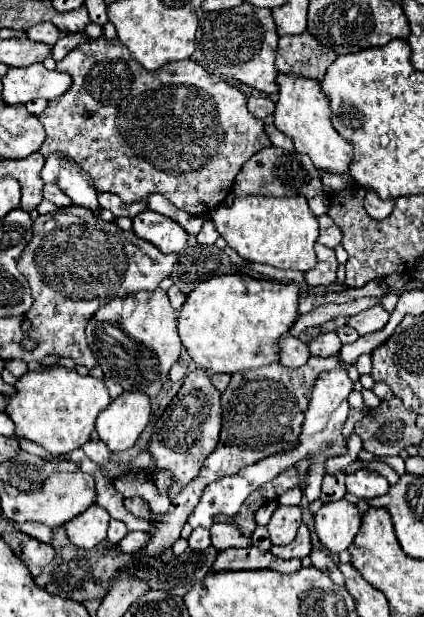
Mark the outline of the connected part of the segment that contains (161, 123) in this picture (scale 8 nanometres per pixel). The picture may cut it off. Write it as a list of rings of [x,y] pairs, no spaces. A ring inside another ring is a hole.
[[[98,37],[98,39],[92,39],[92,41],[86,41],[82,45],[78,45],[76,49],[72,49],[62,61],[56,63],[56,71],[66,71],[72,75],[72,85],[70,89],[62,95],[62,97],[56,97],[52,101],[48,101],[48,107],[40,113],[40,121],[46,129],[46,141],[42,143],[40,147],[40,153],[44,157],[48,157],[50,153],[54,151],[62,151],[66,153],[72,161],[76,161],[94,181],[94,187],[96,191],[108,191],[108,193],[114,193],[118,195],[124,203],[132,203],[132,201],[138,201],[138,199],[146,199],[150,193],[162,193],[166,199],[170,199],[178,209],[190,213],[190,215],[198,215],[198,217],[204,217],[204,215],[210,215],[216,207],[222,205],[222,201],[228,197],[230,189],[232,189],[232,181],[234,177],[238,175],[238,171],[242,169],[242,165],[254,155],[258,153],[260,149],[264,147],[270,147],[270,139],[266,137],[264,133],[264,123],[256,117],[252,117],[246,109],[246,95],[240,93],[236,87],[228,85],[226,81],[222,81],[220,77],[214,77],[210,75],[206,69],[202,69],[198,63],[186,59],[186,61],[174,61],[154,73],[146,71],[132,55],[130,51],[118,41],[114,39],[108,41],[106,37]]]

